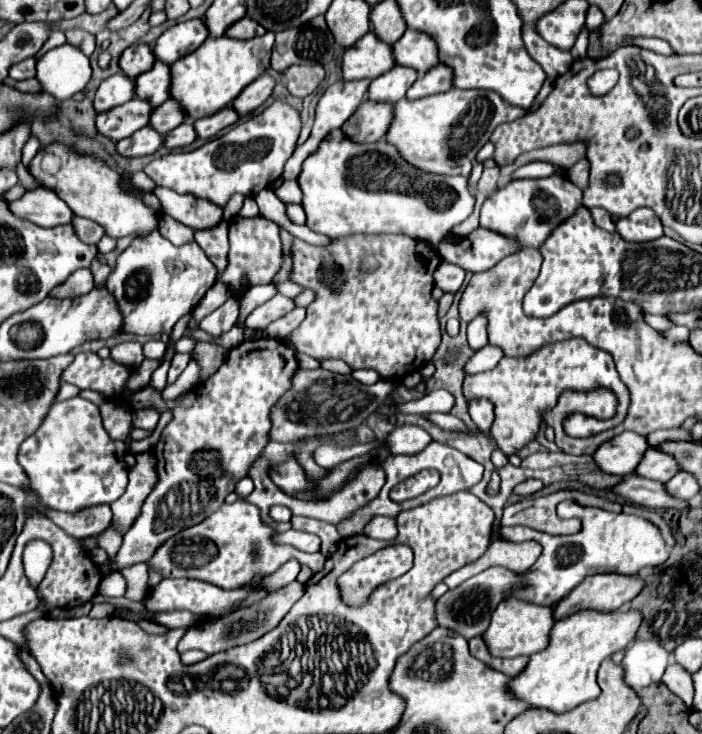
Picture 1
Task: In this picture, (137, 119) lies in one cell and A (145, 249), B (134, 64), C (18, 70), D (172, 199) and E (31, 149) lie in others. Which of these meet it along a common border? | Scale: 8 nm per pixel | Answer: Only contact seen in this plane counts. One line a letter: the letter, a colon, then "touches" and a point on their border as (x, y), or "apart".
A: apart
B: apart
C: apart
D: apart
E: apart

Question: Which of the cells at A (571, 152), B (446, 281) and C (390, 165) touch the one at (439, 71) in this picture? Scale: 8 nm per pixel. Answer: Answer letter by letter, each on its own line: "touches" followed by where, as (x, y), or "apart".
A: apart
B: apart
C: apart

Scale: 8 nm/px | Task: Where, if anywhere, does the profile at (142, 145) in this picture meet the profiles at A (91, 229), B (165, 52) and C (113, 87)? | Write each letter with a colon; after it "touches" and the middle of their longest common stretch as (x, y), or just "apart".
A: apart
B: apart
C: apart

